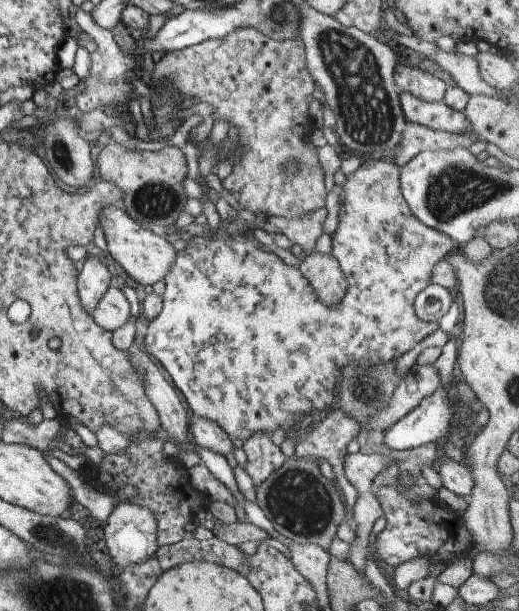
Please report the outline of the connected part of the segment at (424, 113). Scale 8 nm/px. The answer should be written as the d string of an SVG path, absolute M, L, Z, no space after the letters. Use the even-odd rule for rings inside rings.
M399 90L398 94L400 108L406 122L447 133L463 133L471 128L463 112L449 109L444 101L427 103L409 95L407 91Z

